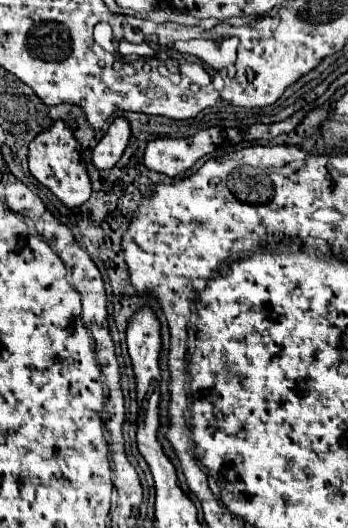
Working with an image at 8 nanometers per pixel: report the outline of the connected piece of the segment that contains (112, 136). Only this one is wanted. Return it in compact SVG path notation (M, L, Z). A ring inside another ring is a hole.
M115 117L103 139L93 149L91 161L97 169L111 169L123 155L131 137L131 125L125 117Z

